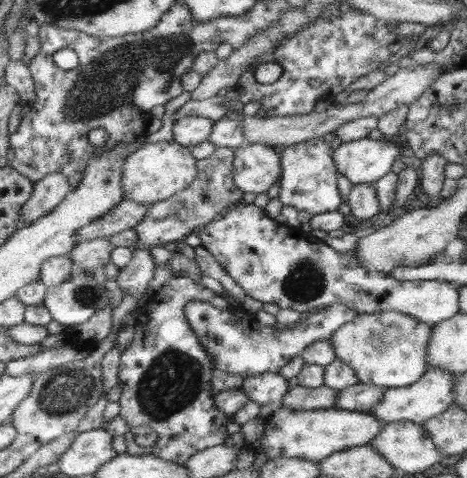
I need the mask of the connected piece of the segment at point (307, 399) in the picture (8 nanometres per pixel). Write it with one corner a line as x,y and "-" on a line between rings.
293,384
279,405
295,410
330,409
336,408
340,390
324,384
319,388
308,388

